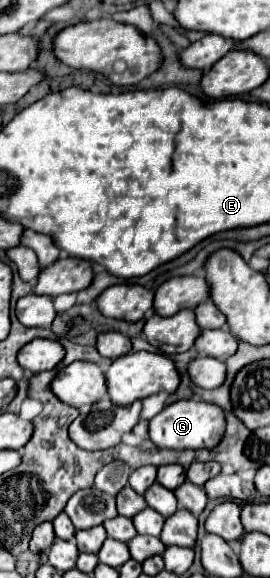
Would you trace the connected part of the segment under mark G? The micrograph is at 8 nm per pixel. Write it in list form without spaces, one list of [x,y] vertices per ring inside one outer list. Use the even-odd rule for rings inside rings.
[[[186,399],[164,407],[150,419],[150,441],[160,449],[210,449],[220,443],[226,429],[224,411],[212,403]]]

